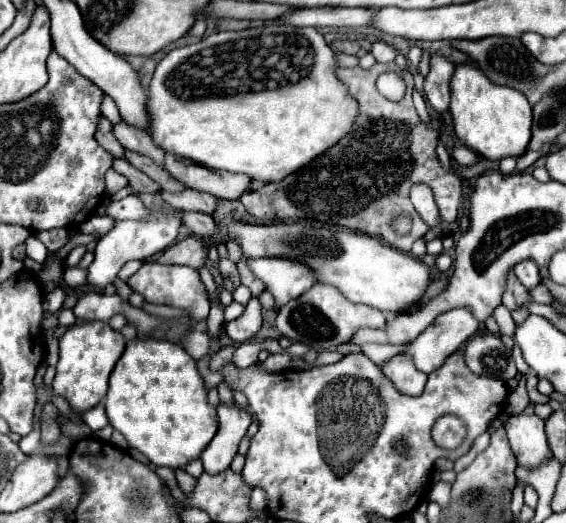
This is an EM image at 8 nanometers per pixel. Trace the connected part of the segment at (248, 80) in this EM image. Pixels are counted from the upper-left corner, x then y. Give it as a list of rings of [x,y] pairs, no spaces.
[[[269,22],[261,28],[249,28],[249,30],[241,30],[241,32],[213,32],[211,36],[201,38],[201,42],[197,44],[189,44],[189,46],[181,46],[171,50],[155,68],[153,80],[147,88],[147,96],[149,96],[149,114],[151,114],[151,136],[153,142],[167,150],[167,152],[175,152],[179,158],[189,158],[193,162],[199,162],[201,166],[207,168],[215,168],[215,170],[227,170],[227,172],[241,172],[247,174],[253,180],[261,180],[261,182],[279,182],[283,180],[287,174],[297,172],[299,168],[307,166],[311,160],[315,160],[317,156],[325,154],[329,148],[333,148],[343,136],[347,136],[357,120],[359,114],[359,102],[347,92],[347,86],[343,86],[343,82],[337,78],[335,70],[337,70],[337,56],[335,52],[329,48],[329,44],[325,42],[325,38],[315,30],[315,28],[293,28],[281,22]]]

